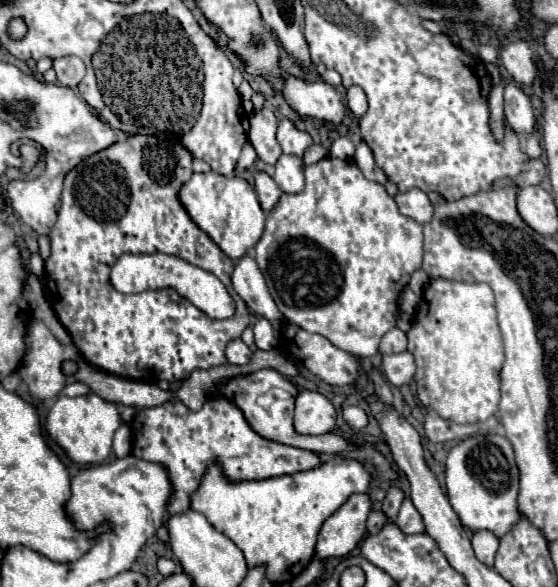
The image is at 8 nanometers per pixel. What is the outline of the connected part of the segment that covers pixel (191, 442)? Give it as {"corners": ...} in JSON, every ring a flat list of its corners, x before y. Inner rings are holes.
{"corners":[[208,399,200,411,190,411,180,401,168,401,158,407,140,409,130,427,134,435,132,455,152,463,162,463,170,473,174,493,168,503,168,515,190,509,190,495,196,491,206,467,212,461,220,461,230,481,290,475,314,469,322,463,318,453,268,441,254,433,242,411,228,399]]}

